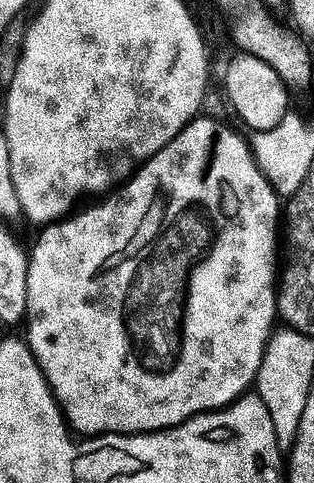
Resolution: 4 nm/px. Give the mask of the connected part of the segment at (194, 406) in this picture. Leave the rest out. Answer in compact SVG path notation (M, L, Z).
M199 116L188 123L184 132L176 136L164 152L152 156L152 160L140 167L130 181L123 182L109 196L90 204L95 206L87 210L79 209L69 217L47 225L41 231L43 234L39 236L34 250L32 246L29 251L28 345L75 435L157 434L160 430L171 430L198 414L225 410L245 394L251 393L258 381L266 349L276 330L274 322L279 321L280 219L284 206L265 172L258 167L251 143L246 138L242 139L232 127L206 117Z

